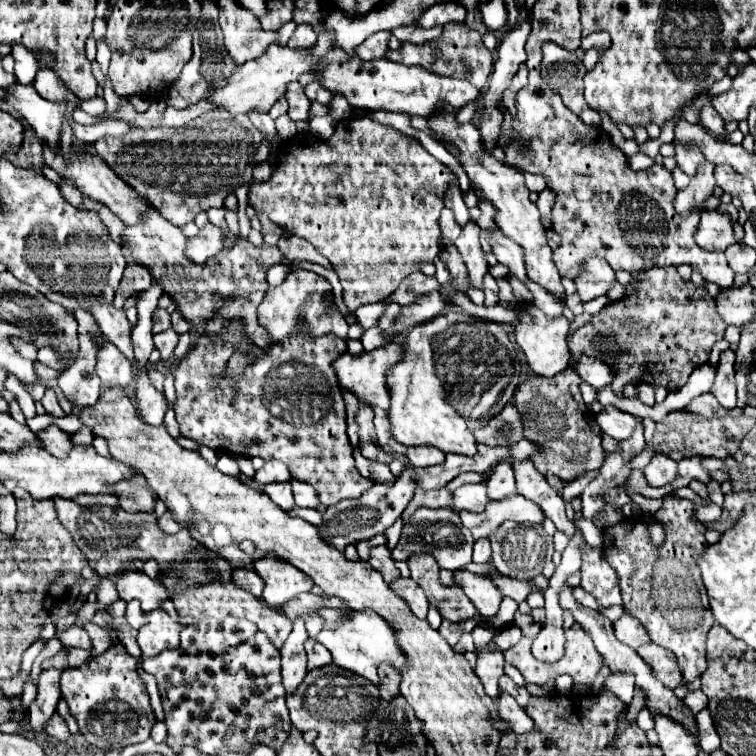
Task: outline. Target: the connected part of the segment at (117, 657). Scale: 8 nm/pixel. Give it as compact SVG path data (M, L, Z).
M122 642L112 644L104 654L94 656L80 668L68 668L62 672L62 698L70 704L70 712L78 722L84 738L102 750L116 750L128 744L138 744L150 738L154 714L146 686L136 672L136 662L126 652Z

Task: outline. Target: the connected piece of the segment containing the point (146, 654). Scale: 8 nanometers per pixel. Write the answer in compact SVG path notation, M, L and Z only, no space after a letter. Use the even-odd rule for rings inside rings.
M162 608L146 614L148 624L138 630L138 646L142 650L142 660L158 656L162 650L180 646L182 622L172 620Z

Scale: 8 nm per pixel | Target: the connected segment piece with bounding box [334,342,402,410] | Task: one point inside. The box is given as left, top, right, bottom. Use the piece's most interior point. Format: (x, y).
(363, 375)

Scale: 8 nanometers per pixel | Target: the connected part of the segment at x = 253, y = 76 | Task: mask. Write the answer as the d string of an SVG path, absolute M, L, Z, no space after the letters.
M318 34L316 46L312 46L308 50L292 50L288 46L270 44L258 58L240 66L240 70L234 70L234 74L228 78L226 86L208 90L204 100L214 104L216 108L226 108L232 116L246 114L250 110L268 112L270 106L284 94L284 90L290 82L298 80L300 74L306 74L310 70L316 70L316 66L320 66L320 58L324 58L324 54L328 50L332 50L328 46L328 34Z

